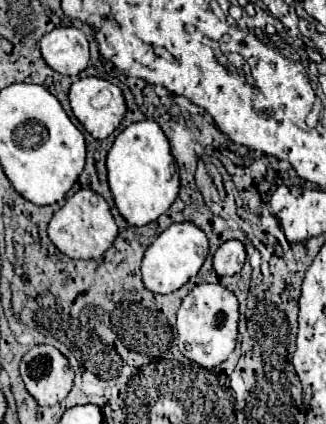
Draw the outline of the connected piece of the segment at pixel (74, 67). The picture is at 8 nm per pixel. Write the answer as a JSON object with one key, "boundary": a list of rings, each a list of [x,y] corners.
{"boundary":[[[59,27],[43,35],[41,55],[45,63],[61,73],[75,77],[89,65],[89,41],[83,31],[75,27]]]}

